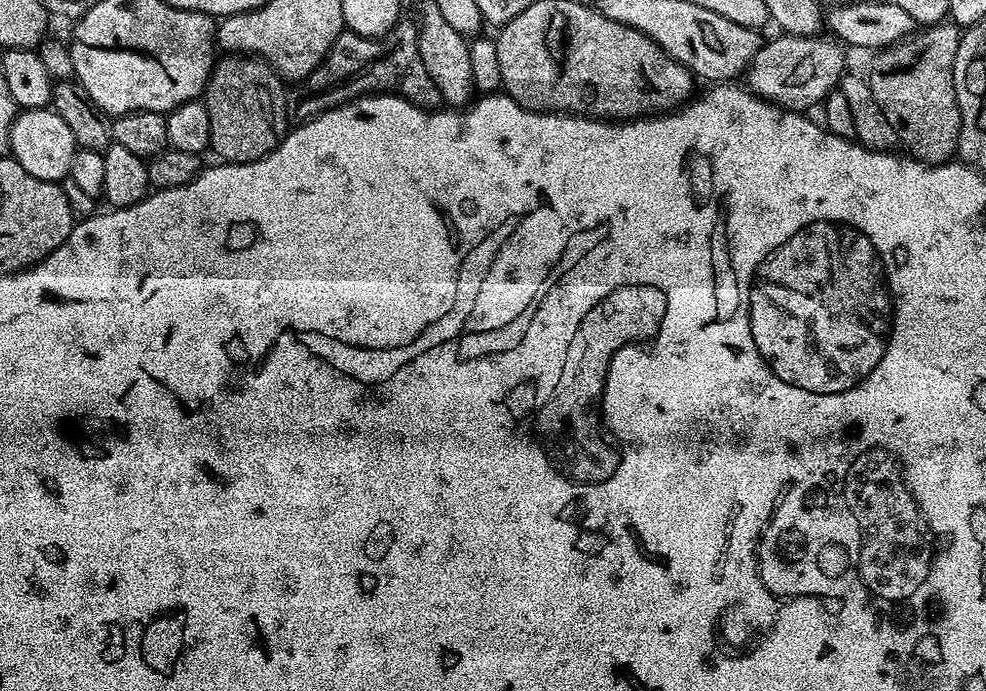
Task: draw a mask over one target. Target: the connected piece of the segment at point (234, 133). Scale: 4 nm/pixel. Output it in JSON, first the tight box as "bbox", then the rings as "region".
{"bbox":[202,54,290,164],"region":[[[224,54],[217,59],[216,63],[212,66],[212,76],[208,80],[208,85],[204,88],[202,99],[206,110],[210,114],[210,148],[213,153],[216,151],[220,155],[217,157],[221,161],[230,164],[249,164],[266,154],[270,154],[280,145],[280,141],[284,139],[290,128],[290,123],[288,124],[288,112],[284,109],[284,87],[286,87],[285,81],[281,79],[276,69],[255,54]]]}

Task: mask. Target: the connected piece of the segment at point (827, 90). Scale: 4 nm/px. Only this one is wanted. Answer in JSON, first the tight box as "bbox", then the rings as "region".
{"bbox":[746,34,846,113],"region":[[[787,34],[777,35],[777,40],[763,43],[758,54],[748,65],[746,69],[747,87],[751,88],[761,100],[769,100],[771,104],[777,104],[778,107],[790,112],[807,113],[808,108],[815,104],[823,105],[829,94],[837,91],[838,85],[846,75],[844,69],[844,52],[835,39],[827,35],[817,34],[814,36],[789,36]]]}

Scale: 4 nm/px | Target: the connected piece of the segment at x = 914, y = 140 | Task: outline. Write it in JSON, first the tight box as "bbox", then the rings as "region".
{"bbox":[866,22,961,166],"region":[[[951,22],[929,24],[899,44],[877,51],[873,55],[876,57],[872,60],[872,69],[866,72],[870,90],[874,90],[874,98],[897,131],[899,143],[908,147],[915,159],[933,166],[951,161],[960,147],[960,107],[954,90],[954,58],[958,54],[961,35],[961,29]]]}

